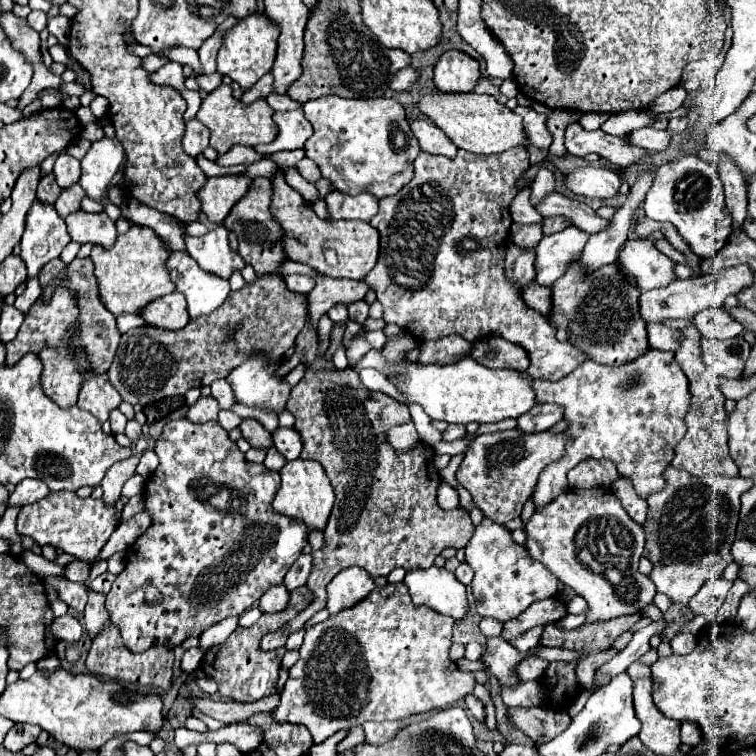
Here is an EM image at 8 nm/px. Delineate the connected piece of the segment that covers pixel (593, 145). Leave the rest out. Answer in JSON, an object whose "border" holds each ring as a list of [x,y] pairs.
{"border":[[[579,123],[567,125],[565,147],[571,155],[579,155],[579,157],[585,157],[589,153],[597,153],[603,159],[607,159],[609,163],[615,163],[623,169],[641,163],[641,159],[647,153],[645,149],[631,145],[631,143],[623,141],[621,137],[607,135],[601,129],[585,131],[585,129],[581,129]]]}

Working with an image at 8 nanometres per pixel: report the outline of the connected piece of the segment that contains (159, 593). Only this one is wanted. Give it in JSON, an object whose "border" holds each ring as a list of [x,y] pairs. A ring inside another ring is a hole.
{"border":[[[189,419],[169,421],[165,425],[165,429],[163,429],[163,435],[155,443],[155,453],[159,457],[159,467],[155,469],[155,473],[145,483],[145,501],[147,501],[145,509],[151,513],[153,523],[135,541],[133,549],[127,549],[125,569],[113,581],[113,587],[107,593],[107,611],[111,615],[111,621],[119,627],[121,637],[123,637],[123,643],[131,651],[135,651],[135,653],[147,651],[153,645],[177,647],[187,637],[199,637],[201,631],[205,631],[207,627],[223,621],[225,617],[241,615],[243,611],[247,611],[249,607],[253,607],[269,587],[283,583],[285,573],[289,571],[289,567],[293,565],[293,561],[301,555],[303,547],[307,545],[307,527],[303,523],[299,523],[295,519],[289,519],[285,515],[279,515],[279,513],[275,513],[271,509],[273,495],[275,495],[275,491],[279,487],[279,473],[265,469],[265,465],[257,465],[257,463],[245,461],[245,455],[239,451],[239,447],[235,445],[235,441],[231,441],[229,435],[227,435],[227,431],[221,425],[217,425],[215,421],[209,421],[209,423],[191,423]]]}

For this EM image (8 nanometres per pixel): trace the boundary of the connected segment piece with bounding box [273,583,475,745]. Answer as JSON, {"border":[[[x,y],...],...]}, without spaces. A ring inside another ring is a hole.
{"border":[[[405,583],[377,587],[355,607],[307,629],[301,659],[289,669],[289,679],[281,691],[281,705],[273,719],[277,719],[277,723],[301,723],[309,729],[317,745],[329,735],[363,725],[365,721],[397,721],[463,701],[473,693],[475,679],[471,673],[459,671],[449,657],[453,645],[451,627],[451,617],[439,615],[429,607],[413,607]]]}

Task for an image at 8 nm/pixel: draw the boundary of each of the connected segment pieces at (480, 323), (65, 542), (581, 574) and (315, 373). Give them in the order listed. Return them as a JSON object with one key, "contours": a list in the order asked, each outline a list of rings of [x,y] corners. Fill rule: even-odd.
{"contours":[[[[515,147],[497,155],[475,155],[459,151],[455,159],[441,155],[421,153],[417,157],[415,177],[397,195],[379,201],[379,213],[369,221],[381,233],[379,261],[365,277],[367,285],[377,293],[377,301],[383,305],[385,323],[395,323],[415,339],[441,339],[447,335],[461,335],[467,341],[477,341],[489,335],[503,337],[515,345],[521,345],[531,361],[527,369],[533,379],[557,381],[577,369],[585,355],[569,341],[559,343],[555,339],[555,327],[525,305],[515,285],[505,277],[505,239],[509,237],[511,217],[509,205],[519,193],[519,181],[531,167],[525,147]]],[[[57,491],[49,497],[23,505],[17,515],[17,533],[31,537],[39,547],[51,545],[63,553],[75,555],[83,561],[91,561],[99,555],[117,527],[115,505],[105,505],[103,499],[81,499],[71,491]]],[[[593,487],[559,495],[543,511],[533,513],[525,533],[527,553],[589,603],[589,617],[584,624],[633,613],[643,615],[645,607],[653,603],[655,585],[637,571],[645,543],[643,527],[627,515],[611,489]]],[[[307,315],[305,329],[295,339],[295,347],[297,347],[297,351],[303,351],[301,363],[305,363],[307,369],[305,369],[303,379],[289,393],[289,403],[285,403],[285,409],[295,417],[293,427],[299,431],[299,435],[303,439],[301,459],[313,459],[323,465],[323,469],[335,489],[337,501],[331,511],[329,523],[323,531],[325,547],[313,553],[313,571],[307,579],[307,587],[313,591],[311,605],[305,611],[301,611],[301,615],[297,615],[295,619],[285,623],[281,629],[267,633],[259,643],[261,651],[273,651],[273,649],[283,647],[291,633],[299,631],[317,611],[325,609],[325,599],[327,599],[325,587],[339,571],[343,571],[347,567],[363,567],[375,579],[375,577],[387,577],[395,567],[403,567],[405,571],[429,569],[433,565],[433,559],[443,549],[465,547],[465,543],[469,543],[469,539],[473,537],[473,531],[475,531],[467,511],[463,511],[463,509],[443,511],[437,505],[437,487],[441,483],[441,477],[433,465],[435,451],[431,447],[425,447],[423,443],[419,443],[407,455],[397,455],[391,449],[391,445],[385,441],[387,429],[391,429],[395,425],[403,425],[411,419],[407,405],[387,397],[385,393],[369,391],[361,383],[359,377],[357,377],[357,381],[341,381],[343,373],[339,373],[335,369],[335,365],[325,359],[325,353],[317,353],[319,337],[317,337],[317,329],[309,323],[309,315]]]]}

